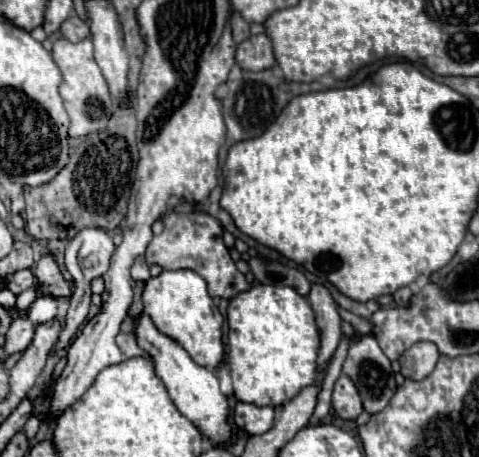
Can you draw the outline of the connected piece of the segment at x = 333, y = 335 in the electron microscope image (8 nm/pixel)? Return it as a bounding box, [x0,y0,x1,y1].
[308,284,342,370]

